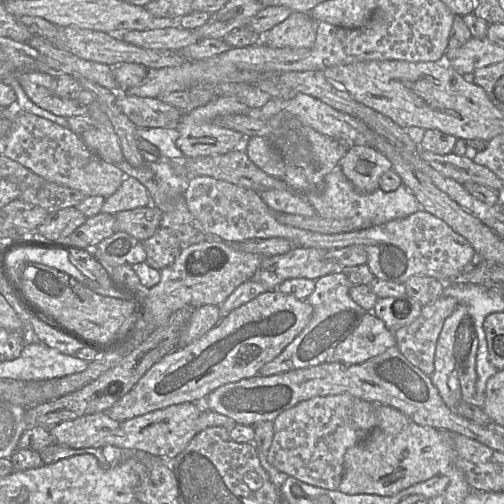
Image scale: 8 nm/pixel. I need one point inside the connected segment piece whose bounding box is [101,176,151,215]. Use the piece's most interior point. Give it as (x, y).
(132, 194)

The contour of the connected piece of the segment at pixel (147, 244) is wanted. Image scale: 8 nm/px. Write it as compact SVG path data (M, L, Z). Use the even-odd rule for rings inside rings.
M163 226L142 243L147 254L145 262L157 270L171 265L183 249L176 235Z

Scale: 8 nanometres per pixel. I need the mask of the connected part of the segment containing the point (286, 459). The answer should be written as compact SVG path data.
M349 394L314 397L280 413L274 422L274 437L267 461L277 470L304 483L338 490L346 450L365 439L375 428L375 405Z

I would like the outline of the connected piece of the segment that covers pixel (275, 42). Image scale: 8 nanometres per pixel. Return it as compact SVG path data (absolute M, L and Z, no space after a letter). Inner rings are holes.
M293 12L271 30L260 35L260 43L274 48L312 48L316 22L311 14Z

